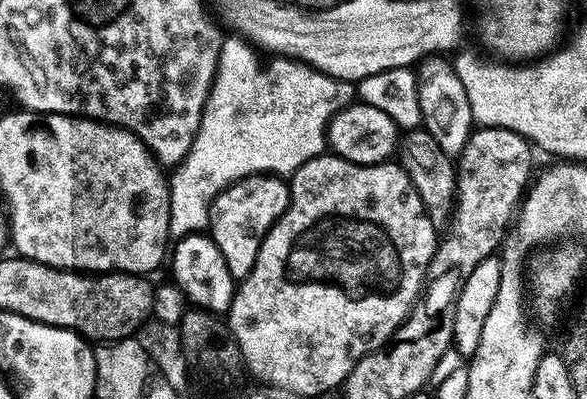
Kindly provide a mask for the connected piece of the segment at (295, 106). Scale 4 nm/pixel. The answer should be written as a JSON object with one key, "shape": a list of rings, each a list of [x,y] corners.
{"shape":[[[228,37],[220,43],[216,75],[212,77],[212,87],[208,90],[208,99],[204,105],[200,127],[194,136],[194,144],[190,144],[190,150],[170,174],[168,237],[172,240],[207,231],[212,202],[227,186],[232,186],[251,174],[291,176],[300,166],[320,157],[326,150],[326,127],[329,120],[354,98],[354,86],[351,82],[341,82],[339,78],[323,74],[313,66],[297,62],[295,58],[272,56],[267,59],[269,62],[263,62],[259,58],[261,55],[243,38]]]}

